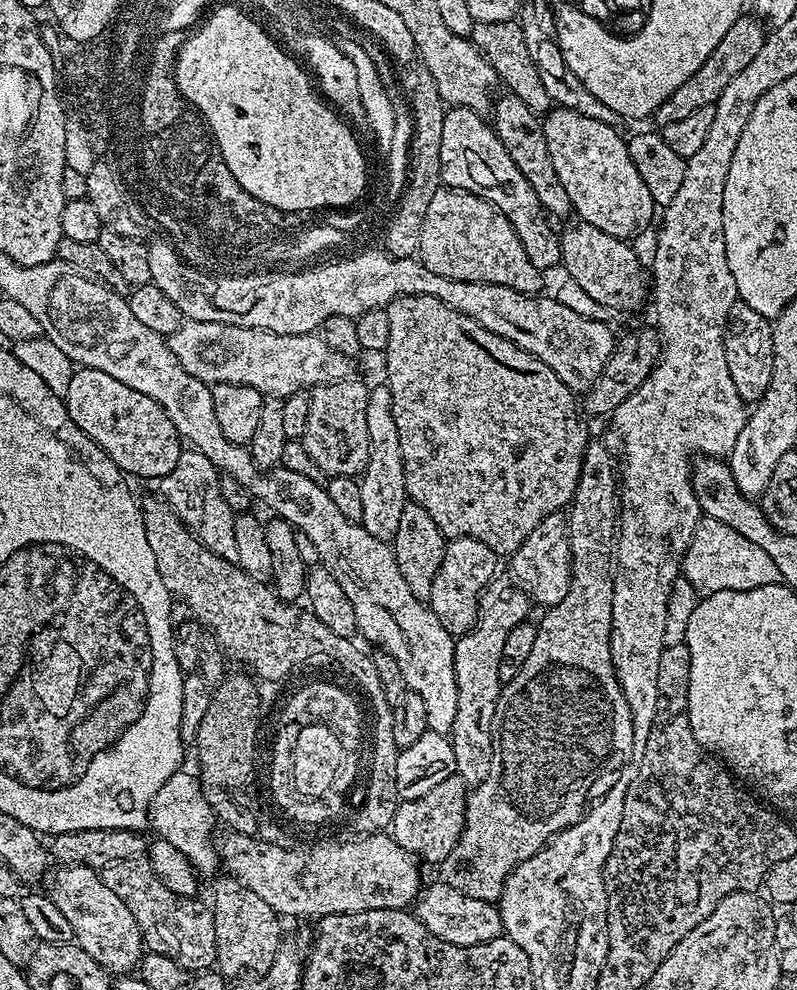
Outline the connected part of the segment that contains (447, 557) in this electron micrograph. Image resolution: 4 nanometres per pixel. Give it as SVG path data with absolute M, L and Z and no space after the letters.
M454 538L445 543L442 566L438 566L438 574L434 574L434 587L426 604L452 637L465 636L476 624L480 617L480 595L497 575L496 563L496 552L490 550L486 542L478 542L478 538Z

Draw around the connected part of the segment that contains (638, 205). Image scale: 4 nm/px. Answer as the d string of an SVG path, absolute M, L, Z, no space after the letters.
M553 107L543 121L554 174L570 194L573 213L583 223L598 226L598 230L619 240L631 241L632 236L646 231L658 209L634 162L630 162L625 137L620 137L613 125L565 108Z

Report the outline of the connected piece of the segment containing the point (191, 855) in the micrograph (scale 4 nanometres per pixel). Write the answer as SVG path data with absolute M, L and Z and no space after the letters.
M181 770L175 772L174 774L170 774L170 778L166 778L166 782L162 782L162 790L158 790L158 794L154 794L154 798L152 799L152 807L150 809L150 828L151 831L156 831L155 835L159 837L161 840L165 840L166 842L170 842L170 846L174 846L174 850L178 850L182 853L182 855L191 862L193 868L196 869L197 873L204 874L204 872L212 872L215 868L218 868L218 848L214 843L214 836L212 840L212 831L215 830L216 826L218 827L218 819L215 813L212 811L210 803L203 796L203 790L201 788L201 783L199 779L195 775L192 776L187 770Z

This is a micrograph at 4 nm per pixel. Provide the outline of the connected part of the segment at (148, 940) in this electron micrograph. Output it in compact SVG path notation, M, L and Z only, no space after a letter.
M147 855L118 858L118 862L110 862L110 866L99 869L99 874L102 882L106 882L106 887L114 890L114 894L118 894L118 898L122 898L126 906L130 906L130 914L134 914L134 922L138 922L147 951L166 954L166 958L174 958L174 962L178 962L186 970L208 970L215 965L216 943L211 907L205 901L203 904L200 898L179 896L174 890L170 890L170 886L166 886L166 882L162 882L160 875L154 870Z

